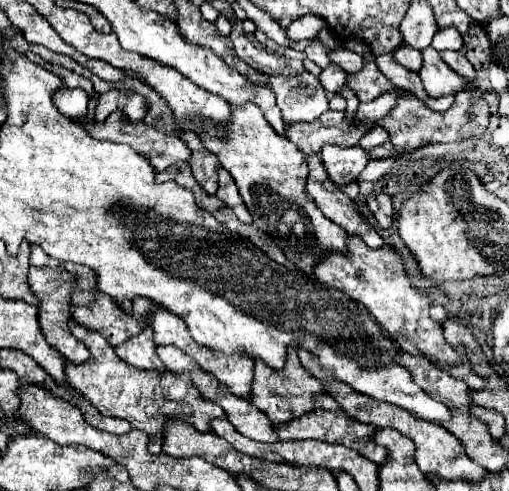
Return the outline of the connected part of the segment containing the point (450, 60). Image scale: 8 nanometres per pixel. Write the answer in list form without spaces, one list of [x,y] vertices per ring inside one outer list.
[[[441,50],[439,52],[439,56],[459,74],[459,76],[463,76],[463,78],[467,78],[467,80],[473,80],[475,78],[475,68],[473,68],[473,64],[465,58],[465,54],[463,52],[453,52],[453,50]]]

